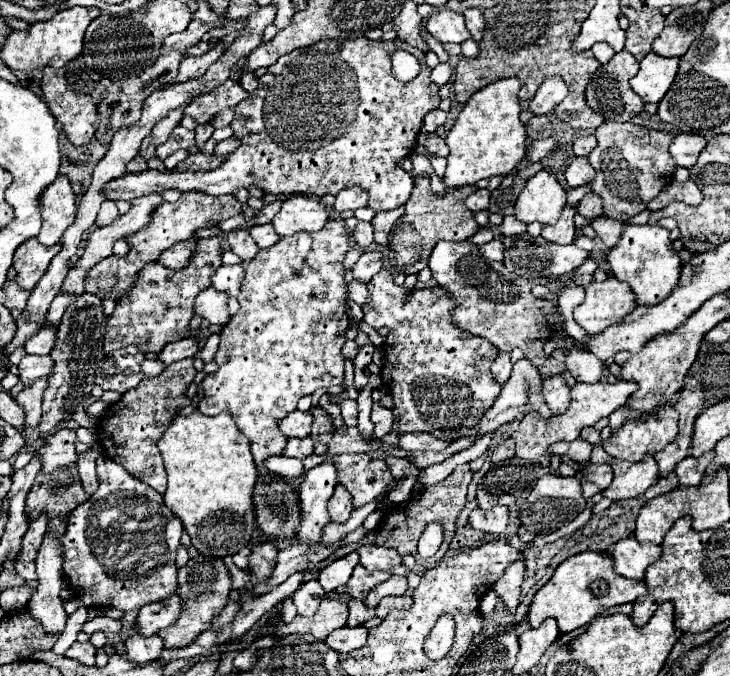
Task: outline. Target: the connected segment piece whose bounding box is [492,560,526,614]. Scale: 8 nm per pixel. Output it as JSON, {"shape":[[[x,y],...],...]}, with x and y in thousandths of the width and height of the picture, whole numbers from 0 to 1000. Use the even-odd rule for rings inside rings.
{"shape":[[[710,828],[704,834],[699,834],[688,852],[688,858],[682,858],[674,873],[690,888],[693,899],[699,902],[699,908],[707,908],[707,896],[712,893],[710,882],[712,882],[712,867],[715,867],[715,858],[718,858],[718,828]]]}

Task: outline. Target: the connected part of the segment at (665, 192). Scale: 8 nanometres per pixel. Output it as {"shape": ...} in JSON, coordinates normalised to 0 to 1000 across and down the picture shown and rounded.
{"shape":[[[921,266],[915,275],[907,278],[907,284],[890,296],[888,308],[890,311],[904,311],[921,299],[937,299],[937,302],[959,302],[962,299],[962,284],[956,281],[951,266],[940,266],[940,269],[929,269]]]}

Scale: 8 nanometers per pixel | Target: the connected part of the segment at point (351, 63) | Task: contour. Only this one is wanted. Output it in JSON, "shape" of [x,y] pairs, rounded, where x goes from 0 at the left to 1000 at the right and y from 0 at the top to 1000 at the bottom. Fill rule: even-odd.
{"shape":[[[474,56],[474,59],[438,59],[422,71],[403,74],[386,83],[367,107],[356,115],[356,127],[342,136],[337,148],[332,148],[321,160],[321,201],[332,210],[326,222],[312,228],[310,240],[285,254],[219,254],[219,251],[197,251],[189,257],[173,257],[159,263],[142,275],[142,287],[148,296],[184,296],[197,287],[244,281],[244,284],[279,284],[290,290],[318,287],[326,278],[359,278],[367,287],[414,287],[425,293],[441,293],[444,287],[463,287],[466,281],[490,272],[507,287],[504,305],[512,314],[540,311],[553,305],[567,266],[548,246],[553,234],[559,234],[570,216],[570,204],[575,198],[575,186],[581,172],[589,163],[597,163],[603,154],[600,124],[589,118],[592,101],[584,95],[584,83],[573,71],[562,71],[556,62],[510,62],[501,56]],[[540,74],[564,77],[578,104],[573,115],[564,121],[545,121],[537,112],[534,80]]]}

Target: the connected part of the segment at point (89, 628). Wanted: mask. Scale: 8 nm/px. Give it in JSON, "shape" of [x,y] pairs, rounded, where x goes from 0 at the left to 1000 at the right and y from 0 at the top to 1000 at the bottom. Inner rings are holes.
{"shape":[[[134,911],[129,917],[121,917],[112,929],[112,935],[118,938],[129,938],[129,935],[145,935],[145,938],[162,938],[167,932],[170,920],[167,917],[156,917],[151,911]]]}

